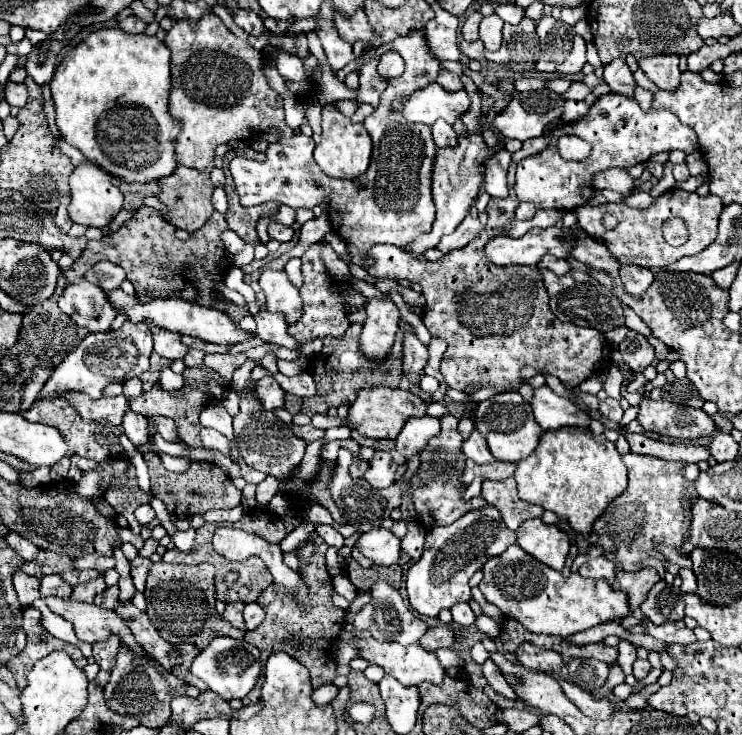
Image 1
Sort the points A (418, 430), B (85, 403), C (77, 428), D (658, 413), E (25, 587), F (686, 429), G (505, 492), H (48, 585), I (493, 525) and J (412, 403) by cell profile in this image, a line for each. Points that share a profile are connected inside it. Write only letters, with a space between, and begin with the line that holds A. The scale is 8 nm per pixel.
A
B
C
D F
E
G
H
I
J

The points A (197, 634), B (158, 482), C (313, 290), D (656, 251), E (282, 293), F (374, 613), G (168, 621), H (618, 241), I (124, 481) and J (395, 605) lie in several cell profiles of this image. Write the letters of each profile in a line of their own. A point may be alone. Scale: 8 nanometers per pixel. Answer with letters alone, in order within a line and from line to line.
A G
B
C
D H
E
F J
I

